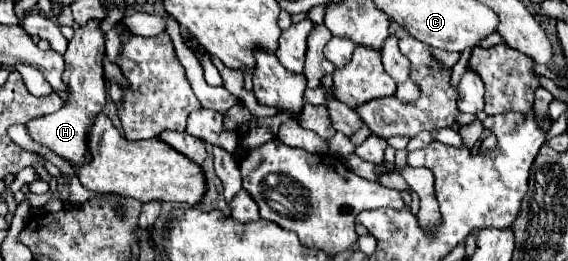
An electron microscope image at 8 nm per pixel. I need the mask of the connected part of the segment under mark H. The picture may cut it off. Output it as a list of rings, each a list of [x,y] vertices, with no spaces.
[[[88,22],[80,26],[74,34],[74,38],[68,42],[68,50],[64,54],[64,74],[62,82],[66,82],[68,98],[64,106],[48,116],[42,116],[38,120],[30,120],[26,124],[28,134],[38,144],[52,150],[56,156],[64,158],[72,168],[78,168],[86,162],[90,162],[90,150],[88,150],[88,134],[94,124],[94,118],[98,112],[102,112],[106,104],[106,84],[104,84],[104,72],[102,72],[102,58],[104,58],[104,34],[100,30],[100,22]]]

